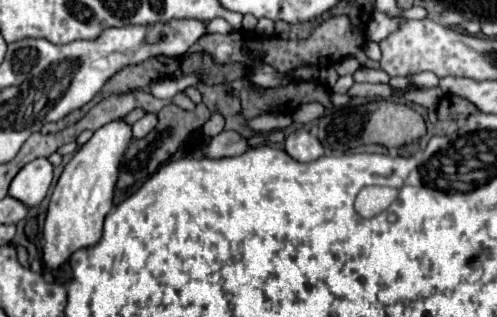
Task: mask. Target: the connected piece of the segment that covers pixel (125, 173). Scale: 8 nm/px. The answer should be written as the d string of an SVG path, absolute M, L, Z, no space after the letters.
M168 104L158 112L158 118L160 118L158 126L148 136L130 142L130 146L124 154L122 166L120 166L120 180L118 180L120 190L126 190L138 182L146 182L164 162L168 162L168 158L178 150L178 146L184 142L184 138L192 130L200 128L200 124L204 124L204 120L210 118L210 110L206 108L206 104L198 104L192 112L176 108L176 104Z

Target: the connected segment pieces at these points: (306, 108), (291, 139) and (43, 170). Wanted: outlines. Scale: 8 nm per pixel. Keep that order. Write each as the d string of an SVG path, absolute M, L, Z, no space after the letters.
M302 104L294 114L292 114L292 120L298 122L298 124L308 124L316 118L320 118L324 114L324 106L322 104Z
M306 130L290 132L286 136L284 150L286 150L286 154L290 154L298 162L312 162L324 154L324 148L318 142L318 138L310 136Z
M36 158L14 176L8 188L8 196L20 200L26 208L34 208L48 194L52 176L52 164L46 158Z

